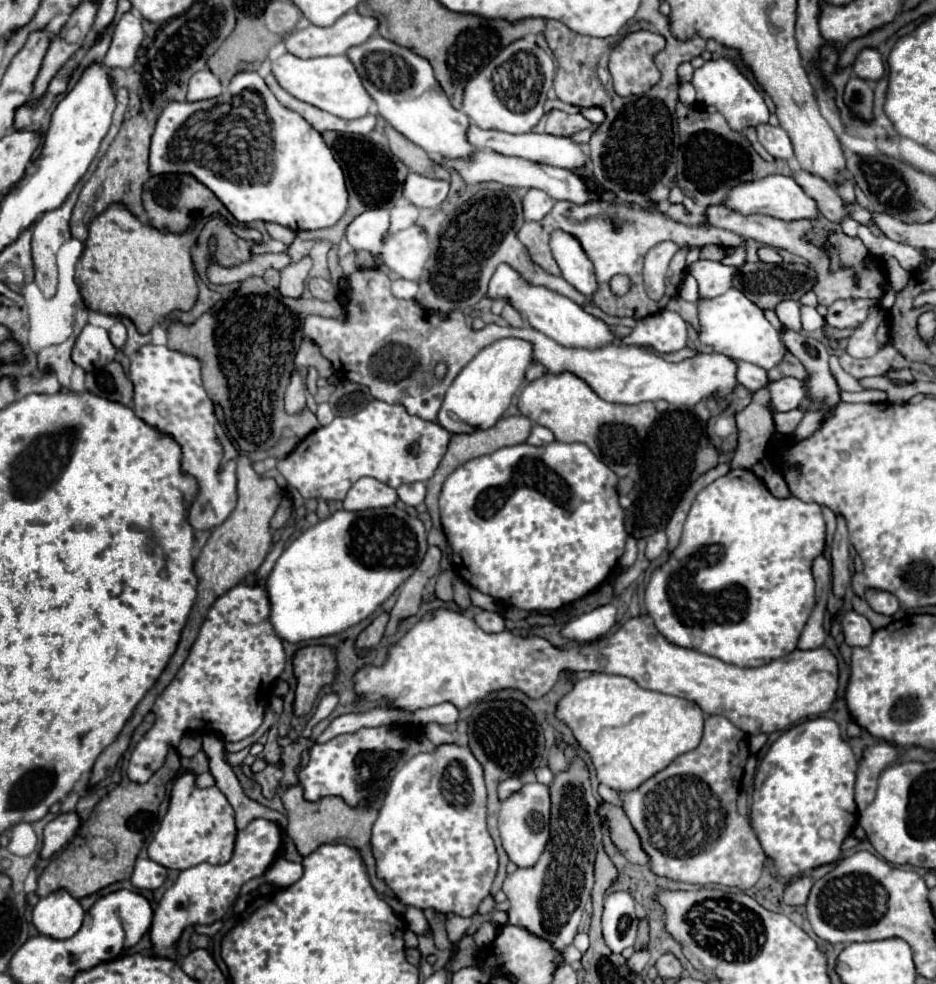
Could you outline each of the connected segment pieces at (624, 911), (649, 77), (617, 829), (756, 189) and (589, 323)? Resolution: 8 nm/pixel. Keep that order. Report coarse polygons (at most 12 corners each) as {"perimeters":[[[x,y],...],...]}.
{"perimeters":[[[629,893],[607,895],[603,937],[613,953],[631,947],[637,935]],[[629,33],[611,51],[619,95],[643,95],[661,77],[653,55],[665,39]],[[603,803],[599,813],[611,839],[631,863],[647,865],[637,831],[623,807]],[[785,175],[745,181],[725,207],[783,221],[815,219],[817,205]],[[499,265],[489,297],[507,297],[563,347],[611,345],[613,329],[575,301]]]}

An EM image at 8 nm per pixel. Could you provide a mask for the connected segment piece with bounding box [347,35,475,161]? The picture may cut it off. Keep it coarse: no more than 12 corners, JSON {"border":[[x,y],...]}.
{"border":[[381,35],[349,49],[379,115],[435,161],[471,121],[425,57]]}

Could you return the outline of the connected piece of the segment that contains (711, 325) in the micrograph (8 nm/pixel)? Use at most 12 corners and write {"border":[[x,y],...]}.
{"border":[[739,289],[699,299],[699,341],[773,369],[777,329]]}

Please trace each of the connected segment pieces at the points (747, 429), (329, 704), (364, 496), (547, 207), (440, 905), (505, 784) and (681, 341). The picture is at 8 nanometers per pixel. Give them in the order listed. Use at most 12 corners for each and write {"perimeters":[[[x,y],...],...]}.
{"perimeters":[[[761,389],[737,413],[731,469],[759,463],[775,423]],[[335,693],[324,696],[301,735],[311,736],[312,728],[327,718],[338,703]],[[373,477],[349,489],[351,511],[395,505],[397,491]],[[539,189],[523,197],[527,221],[541,221],[555,201]],[[443,743],[391,779],[371,847],[401,903],[471,917],[499,857],[483,767]],[[507,779],[497,789],[501,801],[521,785],[519,779]],[[659,311],[637,321],[627,345],[659,353],[685,347],[679,313]]]}

